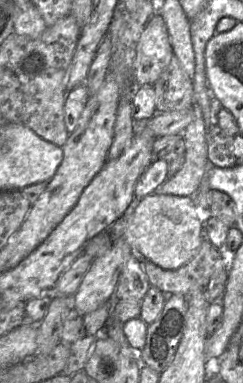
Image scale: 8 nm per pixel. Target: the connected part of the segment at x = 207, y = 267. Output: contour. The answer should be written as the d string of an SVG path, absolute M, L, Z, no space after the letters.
M204 232L204 240L203 240L203 243L200 247L198 254L191 261L189 261L188 263L186 263L185 265L181 266L178 269L175 269L175 270L164 269L144 257L143 257L143 259L140 259L140 260L142 262L143 269L146 272L146 274L148 276L148 280L152 287L159 288L165 294L180 294L180 295L188 296L188 295L192 294L193 292L199 292L201 290L206 289L214 271L215 271L216 261L224 260L224 258L225 258L225 253L222 250L219 250L216 247L214 247L212 245L212 243L209 241L209 239L205 236L205 232Z

